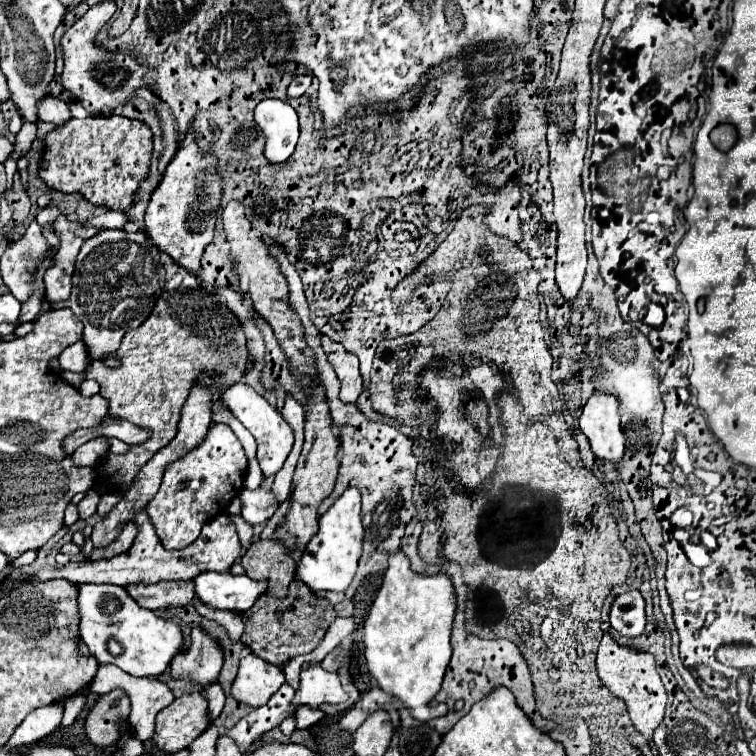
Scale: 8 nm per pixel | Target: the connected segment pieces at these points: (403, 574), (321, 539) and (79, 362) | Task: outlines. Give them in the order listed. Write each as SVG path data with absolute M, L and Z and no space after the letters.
M402 551L390 555L384 583L364 623L364 657L378 685L406 703L418 721L430 721L446 713L446 709L430 707L430 701L438 693L452 657L450 635L456 609L456 589L446 573L424 575L410 567L410 559Z
M348 487L320 517L320 529L302 553L298 579L304 581L312 591L344 591L356 575L358 559L362 555L362 543L364 525L360 517L360 491L356 487Z
M78 341L78 343L70 345L70 347L66 347L58 359L60 359L60 367L62 367L62 369L82 373L82 371L86 371L86 359L88 359L88 353L86 353L84 343Z

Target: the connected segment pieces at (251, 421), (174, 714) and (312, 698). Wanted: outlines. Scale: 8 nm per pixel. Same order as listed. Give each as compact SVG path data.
M238 383L238 385L232 385L230 389L226 389L226 393L222 395L222 401L230 407L232 415L254 435L256 445L258 445L258 461L260 461L260 469L262 469L264 477L276 475L282 469L282 465L294 445L294 433L292 433L290 425L262 395L258 395L246 383Z
M202 691L184 693L158 713L152 743L164 753L176 753L188 747L208 729L208 725L208 699L202 695Z
M310 663L300 673L300 689L294 695L296 705L320 707L324 703L344 703L348 699L338 673L330 673L320 667L320 663Z

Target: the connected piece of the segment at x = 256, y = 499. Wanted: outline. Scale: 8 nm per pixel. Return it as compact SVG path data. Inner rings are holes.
M244 489L240 493L240 501L242 501L242 517L250 523L266 523L278 509L280 501L276 499L276 495L268 489Z

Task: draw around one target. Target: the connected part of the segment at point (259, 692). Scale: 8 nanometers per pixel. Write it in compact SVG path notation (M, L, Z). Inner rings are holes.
M246 655L240 661L238 675L232 683L232 697L252 707L262 707L280 689L284 671L278 665L266 663L256 655Z

